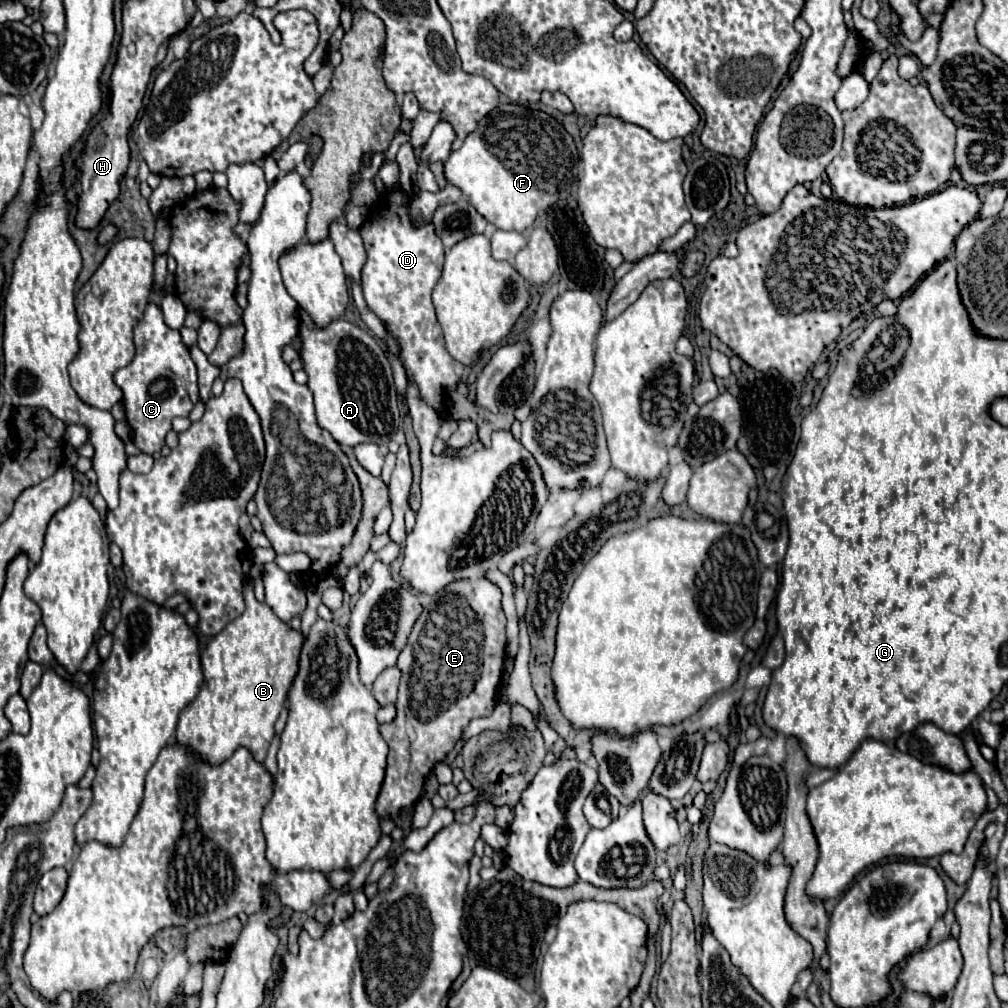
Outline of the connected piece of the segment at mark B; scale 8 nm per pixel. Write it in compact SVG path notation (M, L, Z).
M247 580L243 588L245 596L245 612L231 620L217 636L209 640L209 644L203 648L201 654L201 668L205 674L205 682L195 696L183 708L177 724L177 742L189 744L203 760L211 764L219 764L227 760L237 746L245 746L253 752L255 760L263 762L269 742L275 736L275 722L279 718L279 712L285 706L287 700L287 690L291 686L291 680L295 678L297 672L297 662L299 662L299 648L303 646L303 634L299 630L293 630L287 622L283 622L279 616L273 614L273 610L265 602L257 602L253 594L253 582Z

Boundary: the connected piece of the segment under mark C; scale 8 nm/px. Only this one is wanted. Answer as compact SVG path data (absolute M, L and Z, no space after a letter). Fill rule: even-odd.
M153 302L147 304L143 318L135 326L135 348L137 348L137 352L135 352L133 362L129 366L121 368L119 372L115 372L115 384L123 392L123 406L125 406L125 412L127 412L127 422L133 430L135 446L145 454L155 454L165 444L165 434L171 430L171 420L175 416L189 416L189 412L193 410L195 402L191 400L189 392L195 392L195 390L193 390L193 386L189 388L187 380L197 378L197 370L195 370L195 364L189 356L189 348L181 340L179 330L173 330L163 322L163 312Z

